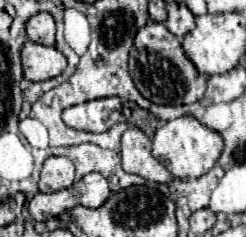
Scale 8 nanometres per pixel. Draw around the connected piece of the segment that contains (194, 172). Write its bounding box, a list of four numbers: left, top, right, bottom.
[153,117,223,179]

